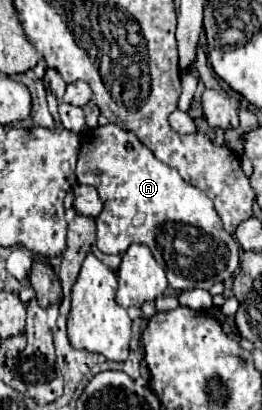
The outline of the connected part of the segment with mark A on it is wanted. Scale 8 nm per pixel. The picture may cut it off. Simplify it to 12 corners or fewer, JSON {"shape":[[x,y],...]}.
{"shape":[[114,123],[82,137],[96,247],[148,245],[176,291],[238,269],[212,199]]}

